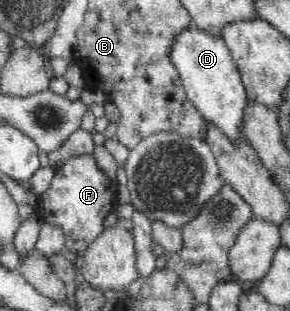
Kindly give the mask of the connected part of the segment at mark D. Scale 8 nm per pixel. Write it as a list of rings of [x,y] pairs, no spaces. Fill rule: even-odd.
[[[190,25],[176,40],[172,37],[170,60],[179,73],[188,100],[201,116],[218,127],[227,139],[236,141],[242,133],[249,101],[235,61],[221,37]]]

